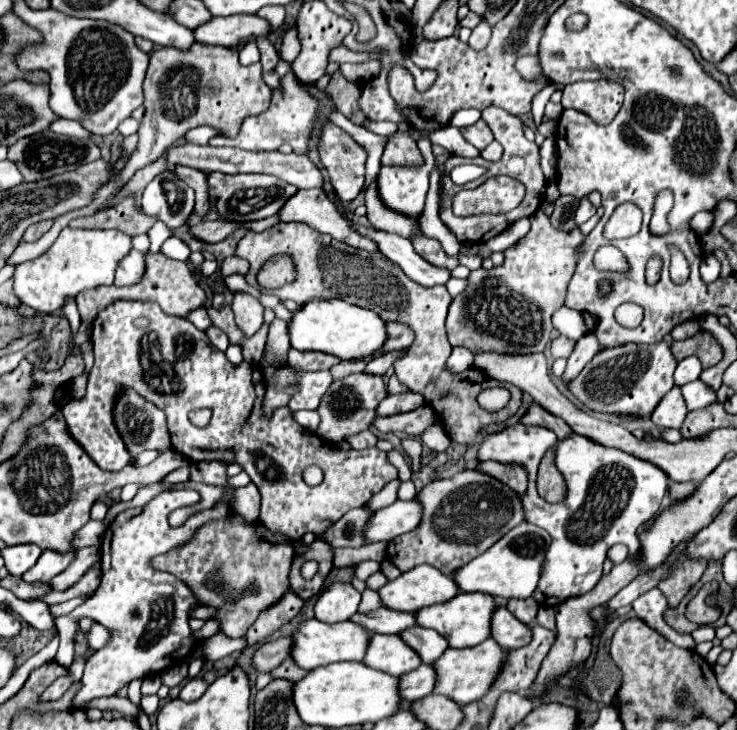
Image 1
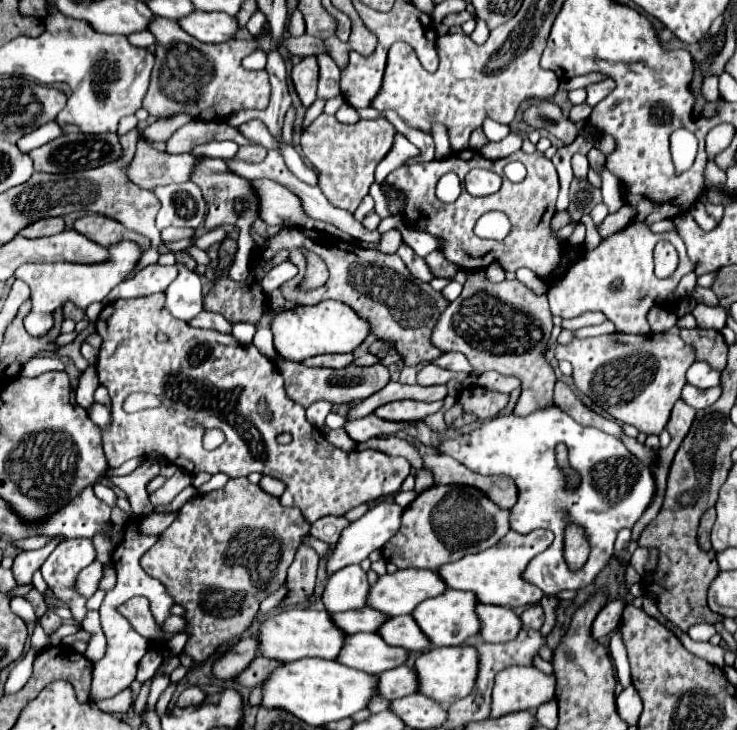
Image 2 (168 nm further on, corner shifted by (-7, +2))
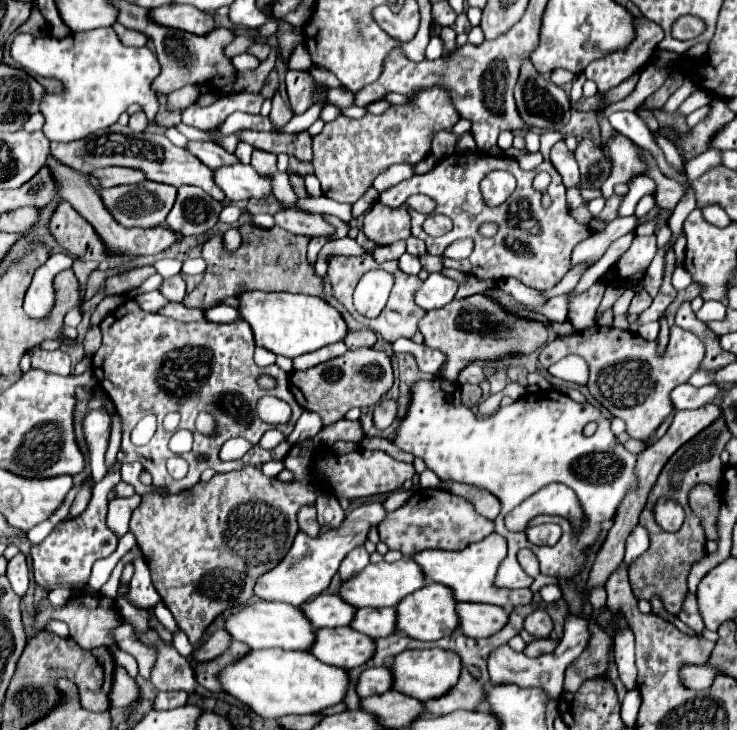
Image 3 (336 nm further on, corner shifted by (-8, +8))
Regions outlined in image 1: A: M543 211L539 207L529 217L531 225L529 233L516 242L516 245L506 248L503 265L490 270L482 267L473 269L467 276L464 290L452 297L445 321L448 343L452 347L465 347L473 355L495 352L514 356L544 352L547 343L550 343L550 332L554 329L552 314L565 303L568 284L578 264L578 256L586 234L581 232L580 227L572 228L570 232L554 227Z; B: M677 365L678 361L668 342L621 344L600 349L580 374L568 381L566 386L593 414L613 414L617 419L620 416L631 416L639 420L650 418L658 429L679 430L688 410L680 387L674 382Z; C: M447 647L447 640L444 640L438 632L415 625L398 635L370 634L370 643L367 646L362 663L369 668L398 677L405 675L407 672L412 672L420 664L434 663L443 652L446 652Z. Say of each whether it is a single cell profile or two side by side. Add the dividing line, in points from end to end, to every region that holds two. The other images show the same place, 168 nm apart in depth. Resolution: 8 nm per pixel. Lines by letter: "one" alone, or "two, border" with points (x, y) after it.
A: one
B: two, border (676, 385), (658, 402), (650, 417)
C: two, border (398, 634), (414, 650), (422, 663)

